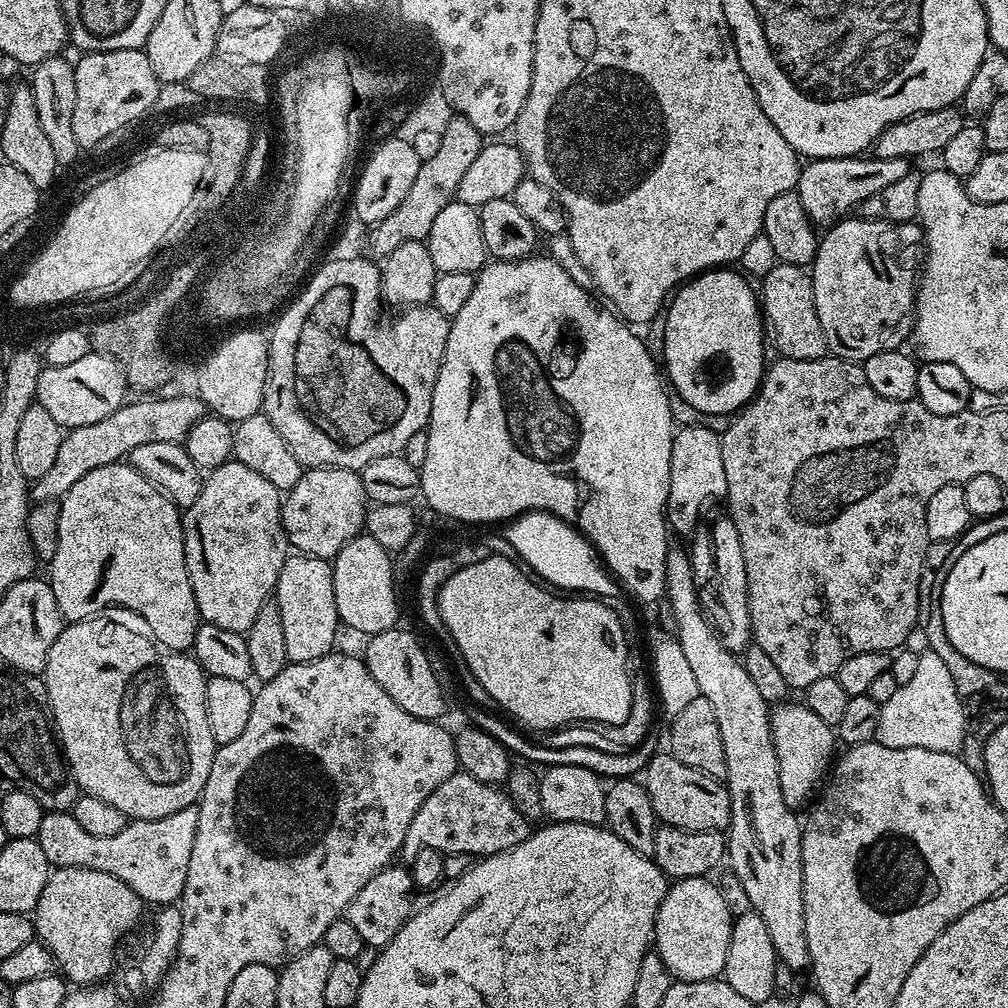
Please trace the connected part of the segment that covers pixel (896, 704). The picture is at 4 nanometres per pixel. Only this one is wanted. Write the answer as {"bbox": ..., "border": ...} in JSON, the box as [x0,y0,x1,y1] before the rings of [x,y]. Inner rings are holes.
{"bbox":[876,650,966,753],"border":[[[930,650],[919,653],[914,678],[897,687],[890,702],[880,705],[880,725],[876,731],[880,743],[895,748],[921,748],[959,753],[966,737],[964,731],[965,701],[954,690],[946,671],[946,662]]]}

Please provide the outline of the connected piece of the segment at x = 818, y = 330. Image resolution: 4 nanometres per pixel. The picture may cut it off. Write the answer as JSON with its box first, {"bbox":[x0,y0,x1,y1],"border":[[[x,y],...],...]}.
{"bbox":[758,263,829,360],"border":[[[777,263],[770,274],[762,278],[758,299],[762,305],[764,331],[769,345],[777,348],[785,360],[813,360],[829,355],[826,334],[822,334],[822,322],[818,322],[818,310],[814,306],[812,277],[805,269],[793,264]]]}

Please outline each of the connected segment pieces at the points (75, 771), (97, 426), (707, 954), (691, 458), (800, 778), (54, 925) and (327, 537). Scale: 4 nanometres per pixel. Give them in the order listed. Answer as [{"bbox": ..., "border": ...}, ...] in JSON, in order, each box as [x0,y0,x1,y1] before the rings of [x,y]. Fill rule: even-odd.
[{"bbox":[42,614,218,821],"border":[[[108,614],[87,616],[84,620],[65,623],[64,629],[58,634],[58,642],[50,646],[50,658],[46,658],[46,666],[42,673],[48,691],[48,705],[52,707],[54,731],[68,770],[76,779],[76,785],[80,787],[83,795],[102,798],[102,802],[122,810],[122,814],[126,814],[129,821],[157,820],[170,814],[178,814],[178,810],[193,807],[204,792],[206,778],[210,778],[210,766],[214,766],[214,754],[218,747],[214,742],[214,734],[210,734],[210,722],[206,719],[206,673],[200,667],[200,663],[191,655],[169,652],[161,648],[143,631],[140,632],[127,628],[120,620],[111,620]]]},{"bbox":[31,394,206,502],"border":[[[156,394],[151,398],[129,399],[118,410],[114,410],[114,414],[109,414],[107,418],[102,418],[99,422],[90,422],[90,426],[67,429],[63,433],[58,455],[56,455],[50,470],[31,485],[31,499],[36,502],[41,500],[59,501],[68,493],[70,486],[74,486],[74,482],[78,482],[78,478],[86,478],[86,474],[90,474],[90,470],[98,470],[98,466],[121,463],[128,453],[134,450],[134,446],[142,446],[149,442],[174,442],[179,444],[185,440],[188,437],[188,432],[194,426],[194,422],[198,422],[206,415],[204,401],[195,394],[189,394],[189,396],[160,395],[164,394]]]},{"bbox":[654,876,734,982],"border":[[[708,876],[672,880],[654,925],[654,951],[662,958],[673,981],[702,982],[717,979],[726,966],[734,919],[722,899],[719,883]]]},{"bbox":[666,424,727,538],"border":[[[685,424],[675,429],[670,450],[670,490],[666,523],[673,533],[685,538],[695,533],[705,515],[704,503],[711,496],[727,497],[726,466],[722,466],[721,433]]]},{"bbox":[771,702,838,810],"border":[[[781,702],[771,709],[772,737],[778,754],[778,782],[782,782],[782,798],[786,798],[786,806],[800,810],[812,795],[817,795],[822,781],[829,775],[837,755],[838,736],[833,725],[822,722],[822,718],[818,718],[807,704],[788,703]]]},{"bbox":[34,867,145,985],"border":[[[53,867],[36,903],[34,936],[50,950],[55,967],[69,985],[99,984],[113,975],[112,947],[123,932],[135,926],[143,908],[145,901],[114,874],[89,868]]]},{"bbox":[280,468,366,561],"border":[[[310,468],[298,486],[283,497],[280,517],[288,543],[297,553],[331,561],[354,537],[365,531],[366,497],[359,471],[350,468]]]}]

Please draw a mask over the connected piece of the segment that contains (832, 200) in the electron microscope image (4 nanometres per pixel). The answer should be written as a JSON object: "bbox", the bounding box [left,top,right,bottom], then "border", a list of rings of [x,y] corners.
{"bbox":[795,154,910,226],"border":[[[861,154],[846,158],[822,158],[808,160],[801,167],[800,177],[795,192],[800,195],[802,206],[806,206],[806,214],[817,226],[831,226],[837,220],[843,220],[848,212],[859,209],[866,198],[886,190],[886,186],[906,178],[910,171],[910,160],[906,157],[882,158],[875,154]]]}

